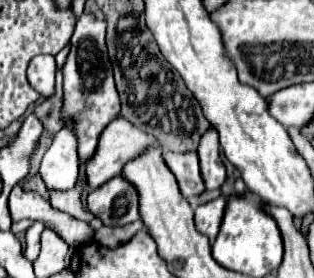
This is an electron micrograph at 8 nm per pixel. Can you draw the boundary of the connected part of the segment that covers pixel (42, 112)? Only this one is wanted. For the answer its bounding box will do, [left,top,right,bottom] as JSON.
[33,86,63,132]

